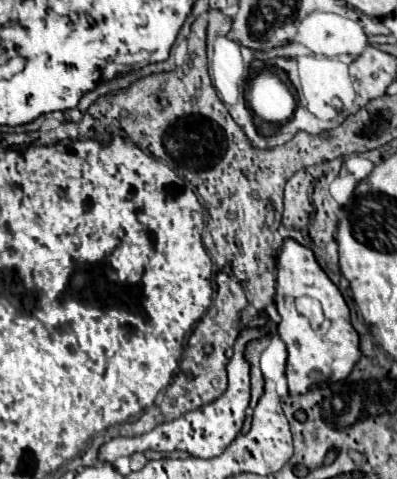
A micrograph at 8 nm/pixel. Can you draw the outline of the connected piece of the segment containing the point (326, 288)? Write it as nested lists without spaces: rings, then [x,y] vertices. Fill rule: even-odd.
[[[285,240],[283,242],[281,254],[277,258],[277,286],[275,286],[275,290],[277,290],[275,292],[275,306],[277,306],[277,312],[281,316],[281,322],[277,324],[277,334],[283,340],[283,344],[287,346],[287,370],[285,370],[285,374],[287,374],[289,392],[291,394],[305,394],[311,388],[319,388],[319,386],[329,384],[329,382],[341,382],[341,380],[345,380],[351,374],[351,368],[359,362],[359,356],[361,356],[359,336],[357,336],[355,328],[351,326],[349,308],[347,308],[347,304],[345,304],[339,288],[323,272],[323,268],[317,264],[317,260],[315,260],[315,256],[313,256],[313,252],[309,248],[301,246],[295,240]],[[299,296],[309,296],[309,298],[315,298],[315,300],[321,302],[325,320],[323,320],[323,324],[317,330],[313,330],[309,326],[307,318],[301,318],[301,314],[297,312],[295,300]]]

